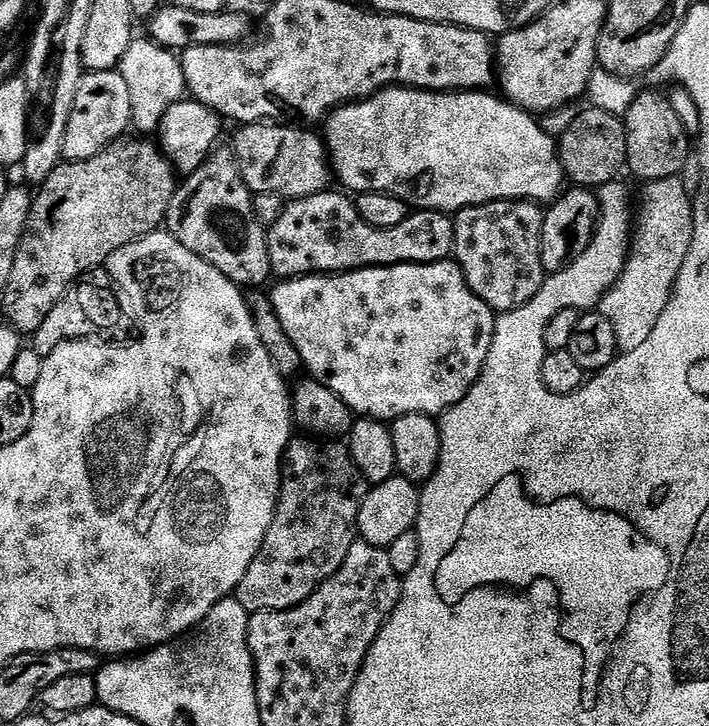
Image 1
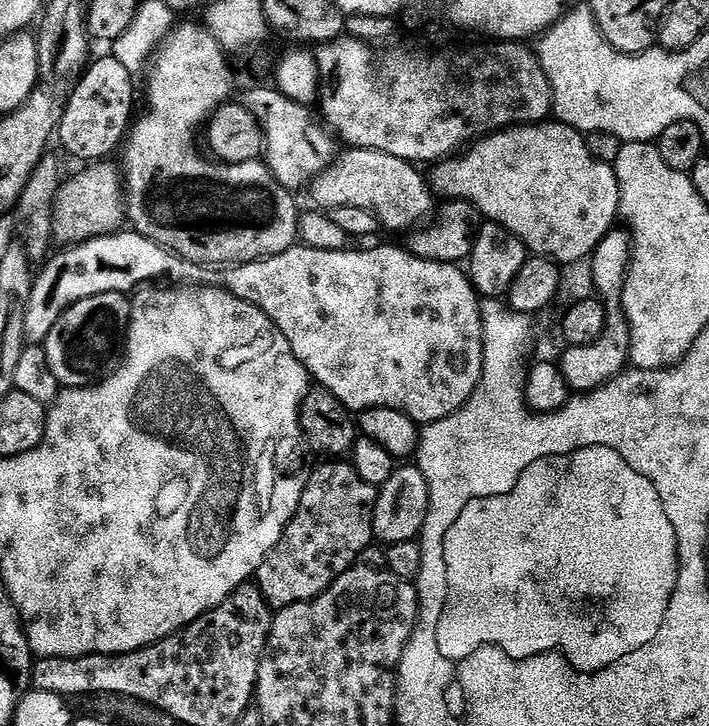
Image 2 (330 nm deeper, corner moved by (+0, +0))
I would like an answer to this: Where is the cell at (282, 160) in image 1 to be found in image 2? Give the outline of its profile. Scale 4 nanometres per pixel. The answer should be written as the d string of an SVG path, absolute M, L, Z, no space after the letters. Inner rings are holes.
M353 148L345 153L311 185L310 193L316 199L317 209L358 206L358 210L374 214L381 229L389 228L392 232L404 232L407 228L422 223L431 214L434 192L429 181L428 184L424 181L424 176L420 173L423 171L417 165L373 148Z

